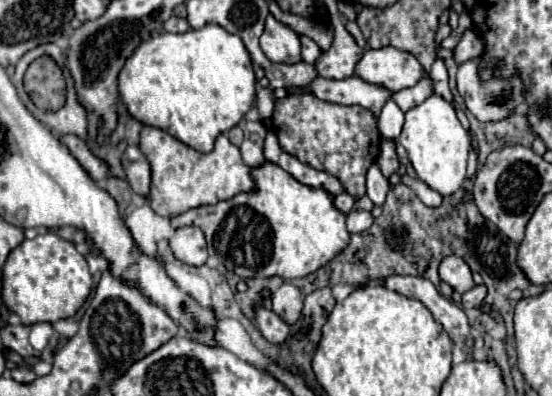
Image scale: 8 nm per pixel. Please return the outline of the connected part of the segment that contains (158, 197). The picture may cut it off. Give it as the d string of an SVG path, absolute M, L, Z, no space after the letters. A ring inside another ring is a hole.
M142 126L140 150L152 166L150 206L160 216L172 218L186 210L232 198L238 192L254 190L250 168L242 162L240 150L224 134L216 138L212 152L200 154L194 148L170 136L166 130L154 126Z

